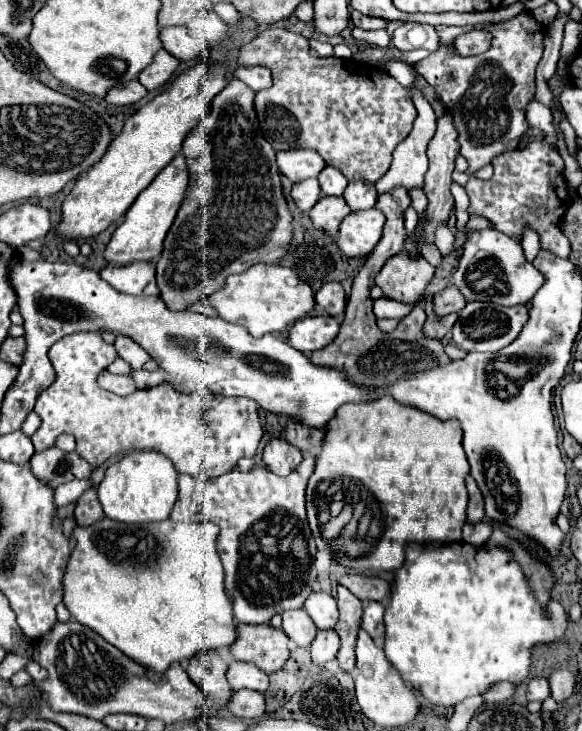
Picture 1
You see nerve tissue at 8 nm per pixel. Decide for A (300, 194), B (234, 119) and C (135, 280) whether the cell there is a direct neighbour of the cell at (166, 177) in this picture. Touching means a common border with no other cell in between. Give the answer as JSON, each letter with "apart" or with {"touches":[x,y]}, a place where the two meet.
{"A":"apart","B":{"touches":[180,206]},"C":{"touches":[131,261]}}

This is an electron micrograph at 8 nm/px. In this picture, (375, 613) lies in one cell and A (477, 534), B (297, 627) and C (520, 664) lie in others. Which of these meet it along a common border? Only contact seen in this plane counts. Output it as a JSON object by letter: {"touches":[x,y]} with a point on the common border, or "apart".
{"A":"apart","B":"apart","C":{"touches":[384,620]}}

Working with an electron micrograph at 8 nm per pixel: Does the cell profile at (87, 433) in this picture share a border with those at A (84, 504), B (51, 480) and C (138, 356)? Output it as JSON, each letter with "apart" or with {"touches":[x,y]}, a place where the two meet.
{"A":"apart","B":{"touches":[84,459]},"C":{"touches":[116,350]}}

